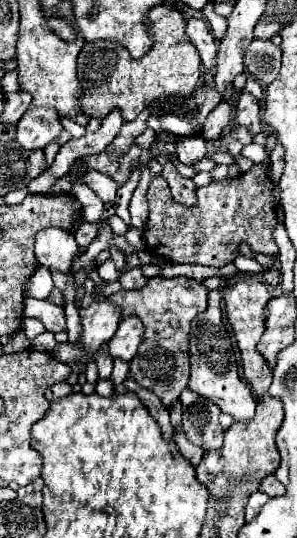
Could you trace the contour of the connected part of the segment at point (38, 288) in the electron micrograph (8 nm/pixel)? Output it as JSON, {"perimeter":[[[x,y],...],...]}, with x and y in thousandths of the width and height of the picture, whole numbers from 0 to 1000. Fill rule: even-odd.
{"perimeter":[[[131,494],[131,502],[111,509],[98,532],[91,532],[91,550],[104,554],[131,554],[131,558],[158,558],[165,543],[178,539],[178,520],[172,520],[172,506],[145,502]]]}

